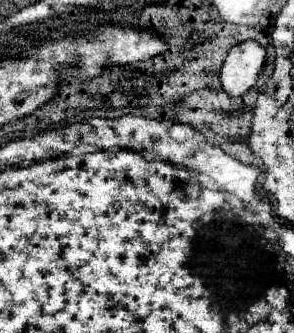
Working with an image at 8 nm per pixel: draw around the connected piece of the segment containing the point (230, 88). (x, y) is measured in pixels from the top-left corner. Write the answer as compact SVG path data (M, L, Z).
M245 41L229 49L221 67L221 87L229 97L241 97L255 83L265 63L265 49L257 41Z

